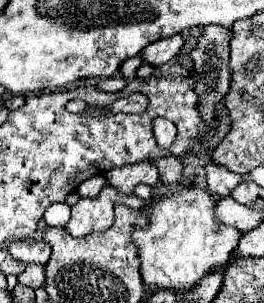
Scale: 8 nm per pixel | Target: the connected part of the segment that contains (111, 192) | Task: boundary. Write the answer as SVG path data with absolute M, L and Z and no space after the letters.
M105 187L97 197L79 199L71 207L71 219L67 231L73 237L85 237L95 231L107 231L113 225L113 209L121 203L133 211L141 211L145 201L137 195L123 195L115 187Z

